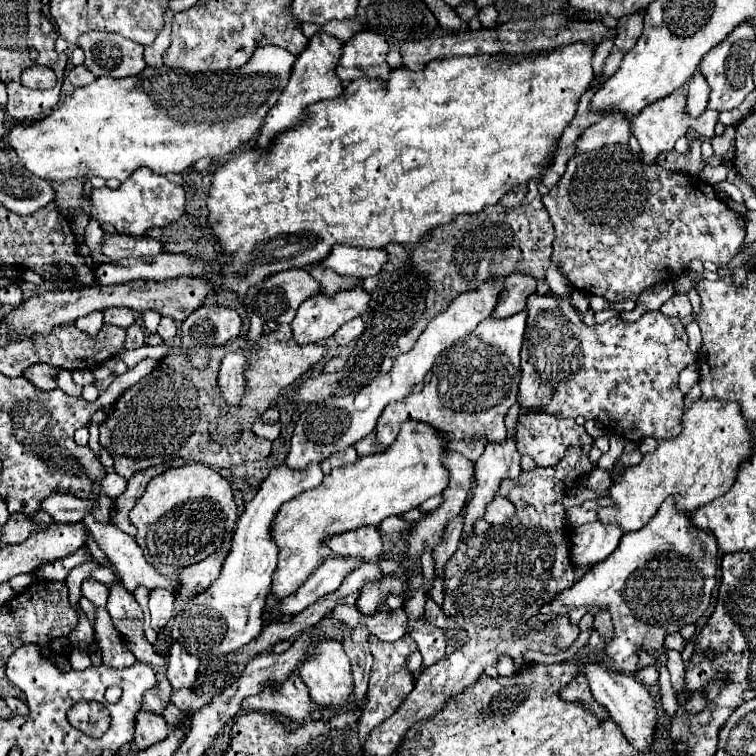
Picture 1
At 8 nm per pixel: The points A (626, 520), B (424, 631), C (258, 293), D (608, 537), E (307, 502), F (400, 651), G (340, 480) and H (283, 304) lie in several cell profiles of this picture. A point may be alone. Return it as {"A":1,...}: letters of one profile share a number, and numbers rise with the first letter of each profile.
{"A":1,"B":2,"C":3,"D":4,"E":5,"F":6,"G":5,"H":3}

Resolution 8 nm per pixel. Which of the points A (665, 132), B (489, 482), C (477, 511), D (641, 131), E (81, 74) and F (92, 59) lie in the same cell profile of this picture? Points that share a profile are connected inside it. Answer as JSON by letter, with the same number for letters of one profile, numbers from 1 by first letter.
{"A":1,"B":2,"C":2,"D":1,"E":3,"F":4}

